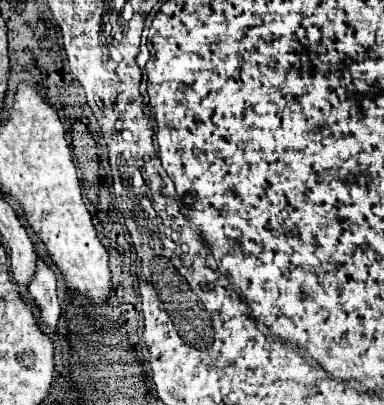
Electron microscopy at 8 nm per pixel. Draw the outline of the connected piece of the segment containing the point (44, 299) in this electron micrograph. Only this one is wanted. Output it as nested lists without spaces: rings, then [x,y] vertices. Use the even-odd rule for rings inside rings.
[[[37,254],[37,268],[35,268],[35,274],[33,274],[27,290],[29,290],[35,306],[41,312],[41,322],[49,328],[57,326],[57,320],[59,320],[59,314],[61,314],[55,286],[57,286],[57,280],[55,280],[53,270]]]

